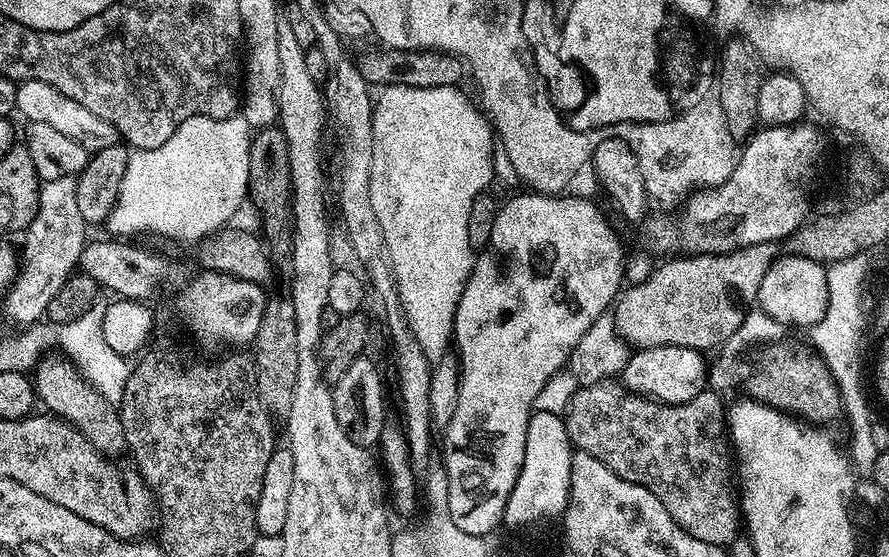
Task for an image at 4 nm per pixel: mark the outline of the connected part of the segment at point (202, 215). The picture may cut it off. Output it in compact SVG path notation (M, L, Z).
M242 114L226 118L195 116L186 118L166 142L157 148L133 151L128 158L126 174L122 174L122 186L116 205L108 215L106 228L116 238L140 238L143 232L153 232L168 240L203 241L229 223L228 220L249 199L250 152L254 129Z

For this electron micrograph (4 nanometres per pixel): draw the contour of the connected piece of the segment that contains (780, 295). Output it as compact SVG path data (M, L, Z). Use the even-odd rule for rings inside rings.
M791 254L783 256L777 257L763 276L756 295L757 305L762 312L774 318L783 327L798 326L804 330L811 329L825 317L829 306L827 271L817 260Z

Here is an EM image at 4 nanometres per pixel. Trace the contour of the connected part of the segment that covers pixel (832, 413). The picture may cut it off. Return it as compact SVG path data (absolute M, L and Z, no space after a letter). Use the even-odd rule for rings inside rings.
M780 348L774 351L762 368L749 378L747 395L809 423L830 424L843 413L841 394L819 353L805 348Z

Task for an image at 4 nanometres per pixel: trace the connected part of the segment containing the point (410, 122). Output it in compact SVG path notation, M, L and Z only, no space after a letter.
M389 84L383 89L384 92L375 101L372 110L373 132L373 158L370 162L370 199L374 208L374 215L378 218L381 226L382 238L385 240L385 248L388 251L389 262L392 264L392 276L396 279L397 294L400 296L400 311L413 337L418 340L422 348L422 354L428 361L435 362L449 355L450 341L453 339L452 327L458 310L458 302L462 298L462 290L472 273L474 263L474 251L470 246L467 227L469 225L470 208L474 201L489 191L488 183L493 183L494 173L492 170L492 146L494 143L494 128L487 119L482 117L481 111L466 97L460 93L459 87L450 86L398 86Z

